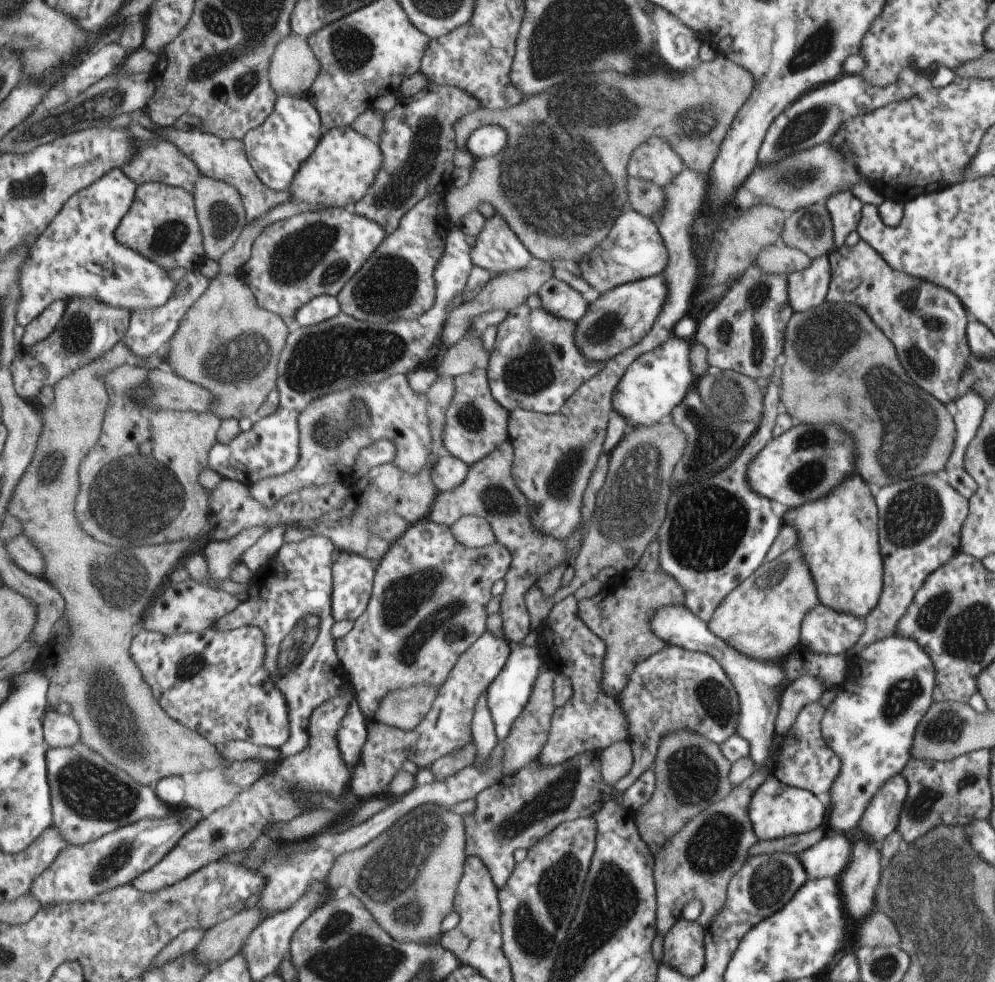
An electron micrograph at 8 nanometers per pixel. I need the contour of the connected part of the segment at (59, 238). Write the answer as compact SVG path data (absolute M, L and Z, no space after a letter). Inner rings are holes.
M115 168L98 183L81 191L67 202L62 212L47 231L31 248L31 256L21 268L21 302L17 306L18 325L27 327L46 312L56 301L69 302L74 298L97 300L113 308L123 308L129 312L147 312L161 308L174 298L178 282L171 280L167 268L146 258L142 253L123 245L117 237L119 224L130 214L134 207L138 185L120 168Z

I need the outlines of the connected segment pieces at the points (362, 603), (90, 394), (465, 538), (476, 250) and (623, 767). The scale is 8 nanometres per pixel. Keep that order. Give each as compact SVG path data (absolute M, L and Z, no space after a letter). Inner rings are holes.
M338 551L334 562L334 618L355 621L367 607L377 562Z
M119 341L117 345L112 349L109 350L102 358L98 358L88 364L87 367L81 368L79 371L75 372L73 375L67 376L66 379L63 379L61 383L58 384L57 387L54 387L54 394L55 400L53 400L53 404L49 404L47 408L44 408L41 412L43 414L43 436L41 436L41 440L39 440L39 444L37 446L35 457L31 462L31 465L27 468L25 475L21 478L21 482L19 482L18 488L16 493L14 494L14 498L11 501L10 511L11 513L20 519L25 526L25 535L29 536L31 540L35 540L35 544L39 546L39 550L45 554L47 560L47 572L44 579L46 579L53 587L56 587L59 592L61 592L61 596L67 600L67 608L65 608L64 614L69 619L71 624L71 631L72 635L65 640L65 642L59 642L54 648L54 656L55 656L55 664L53 666L49 666L47 670L45 670L44 674L49 678L51 683L50 692L48 694L49 700L49 708L56 708L59 704L71 704L72 705L72 716L81 724L81 732L83 732L83 736L81 736L81 741L85 742L87 746L91 746L91 748L95 748L95 752L97 752L100 756L106 758L107 761L110 761L111 764L117 766L117 768L121 768L124 772L127 772L129 776L135 778L139 784L145 784L145 786L157 786L162 779L166 779L167 777L171 776L181 776L185 777L186 775L190 775L191 773L201 773L208 769L213 768L223 768L224 770L231 766L232 762L229 760L225 760L225 756L221 754L220 748L216 747L215 745L211 744L211 742L199 732L195 732L191 730L191 728L187 728L186 725L179 723L177 720L173 720L171 716L167 715L167 712L163 710L161 704L155 698L153 690L151 690L151 686L147 683L146 677L143 676L143 670L139 664L135 664L135 660L133 660L133 654L129 652L131 650L131 640L135 638L135 622L137 620L141 620L141 615L145 616L145 611L147 610L147 604L152 603L159 598L159 595L162 593L164 588L170 582L170 576L173 574L173 571L176 570L177 563L181 562L181 558L185 558L185 554L187 555L187 548L190 544L190 541L193 538L183 538L183 540L177 540L177 542L171 542L171 544L157 544L157 545L137 545L132 546L130 551L125 554L123 552L118 551L115 546L111 544L105 544L104 546L101 542L97 542L93 540L93 537L85 538L85 530L83 530L83 526L79 525L79 520L76 517L75 512L75 504L77 504L77 498L79 497L80 492L82 491L82 481L80 480L80 465L83 464L83 460L88 456L88 453L95 447L95 444L99 441L99 438L102 434L102 427L104 424L105 414L107 413L109 407L109 394L107 392L105 378L110 371L116 370L121 366L125 366L125 364L132 362L134 360L133 350L125 344L125 342ZM71 648L75 648L77 652L77 656L79 658L83 658L81 660L81 666L85 668L81 674L79 674L79 680L75 680L75 687L77 688L77 694L81 696L81 694L87 694L89 692L89 702L87 704L75 704L75 692L73 692L73 686L71 686L71 690L69 690L69 694L67 694L67 684L63 684L63 688L57 688L57 684L59 680L55 680L55 676L59 676L59 672L63 672L63 664L67 664L67 652L71 652Z
M479 516L460 517L449 528L453 536L469 549L481 548L494 542L494 535L489 524Z
M496 213L485 219L483 230L477 234L473 248L470 248L470 260L474 266L487 270L493 277L534 263L521 239Z
M627 741L611 744L599 752L601 757L601 774L607 786L614 786L619 778L623 778L633 764L633 754Z

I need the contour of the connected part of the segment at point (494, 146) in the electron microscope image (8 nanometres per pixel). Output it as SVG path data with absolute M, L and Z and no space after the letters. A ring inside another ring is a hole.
M493 124L477 128L465 142L465 149L474 159L493 157L503 150L507 134L501 126Z

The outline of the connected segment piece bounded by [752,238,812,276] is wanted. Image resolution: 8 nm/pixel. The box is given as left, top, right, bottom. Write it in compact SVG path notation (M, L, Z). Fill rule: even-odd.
M781 238L776 244L761 248L752 266L763 268L763 272L771 274L785 274L801 271L811 264L811 257L805 252L783 244Z

